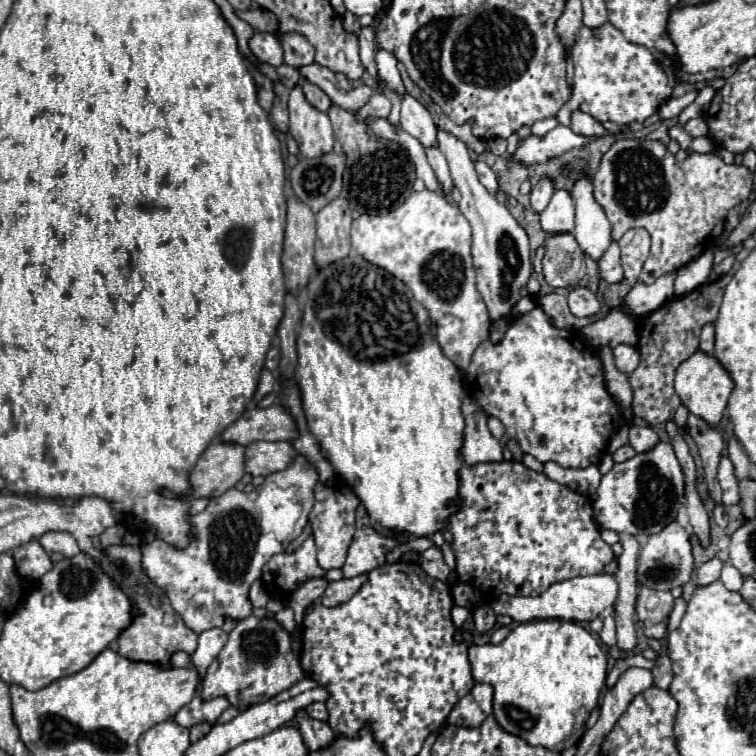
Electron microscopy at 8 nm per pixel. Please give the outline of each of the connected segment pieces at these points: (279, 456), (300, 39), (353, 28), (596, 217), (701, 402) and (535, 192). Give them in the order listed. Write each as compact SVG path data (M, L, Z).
M256 441L246 451L246 473L250 475L272 475L286 469L296 457L296 449L290 441Z
M278 33L276 37L284 49L284 63L292 67L314 63L314 47L302 33Z
M346 11L346 13L344 13L344 17L342 17L342 25L344 25L344 29L346 29L346 31L356 33L356 35L358 35L358 33L360 33L360 29L362 29L362 27L360 27L360 23L358 23L358 17L356 17L354 13L350 13L350 11Z
M582 171L580 177L574 181L572 197L576 203L576 227L572 233L580 249L594 261L598 261L610 247L612 235L610 235L610 221L604 209L594 199L592 177L586 171Z
M696 351L694 355L690 355L686 361L682 361L678 365L674 387L682 399L682 405L686 405L690 413L706 419L710 425L716 425L724 415L724 409L728 405L728 397L730 397L730 391L734 387L734 381L730 377L730 373L718 363L718 359L714 355Z
M542 177L534 187L532 187L532 193L530 193L530 203L532 203L532 209L536 213L542 213L544 207L548 205L548 201L552 199L554 195L554 181L550 177Z

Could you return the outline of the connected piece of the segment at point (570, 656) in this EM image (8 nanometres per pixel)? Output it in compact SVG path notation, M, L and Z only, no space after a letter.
M562 619L520 623L498 645L486 643L468 647L468 661L472 665L474 681L488 683L494 689L494 717L498 725L530 745L540 745L552 751L568 749L584 735L584 723L598 703L600 689L604 687L608 674L607 657L592 633L580 623Z

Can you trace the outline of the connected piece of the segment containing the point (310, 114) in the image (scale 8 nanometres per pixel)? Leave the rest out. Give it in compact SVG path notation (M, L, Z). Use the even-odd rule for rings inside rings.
M300 85L290 89L288 111L290 111L290 135L294 135L304 157L316 157L332 151L334 147L332 123L326 113L318 111L304 99Z

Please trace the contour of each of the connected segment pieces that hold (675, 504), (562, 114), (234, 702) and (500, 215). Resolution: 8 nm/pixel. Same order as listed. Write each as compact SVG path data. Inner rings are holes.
M658 443L646 453L638 453L624 463L616 463L602 483L594 499L594 519L600 529L630 533L634 537L660 533L676 521L678 511L686 505L684 473L670 443Z
M606 23L592 35L588 27L582 27L572 49L572 63L574 63L574 87L570 101L558 111L556 119L562 125L570 125L572 111L580 109L592 115L596 121L606 123L632 123L648 119L658 107L668 101L672 95L670 75L668 71L656 61L654 51L634 45L620 35L616 27Z
M250 615L230 631L228 643L222 647L220 655L208 667L200 697L202 701L226 697L228 703L242 713L256 703L272 699L274 695L302 679L304 671L300 665L300 657L292 651L288 631L274 617L258 619Z
M438 129L436 133L438 149L446 155L454 187L462 193L460 211L472 225L472 257L476 267L476 285L488 307L490 321L498 321L512 313L514 305L528 293L526 283L532 273L530 263L530 247L526 231L516 223L504 203L500 203L480 181L474 169L474 161L470 159L468 147L456 139L452 133Z

